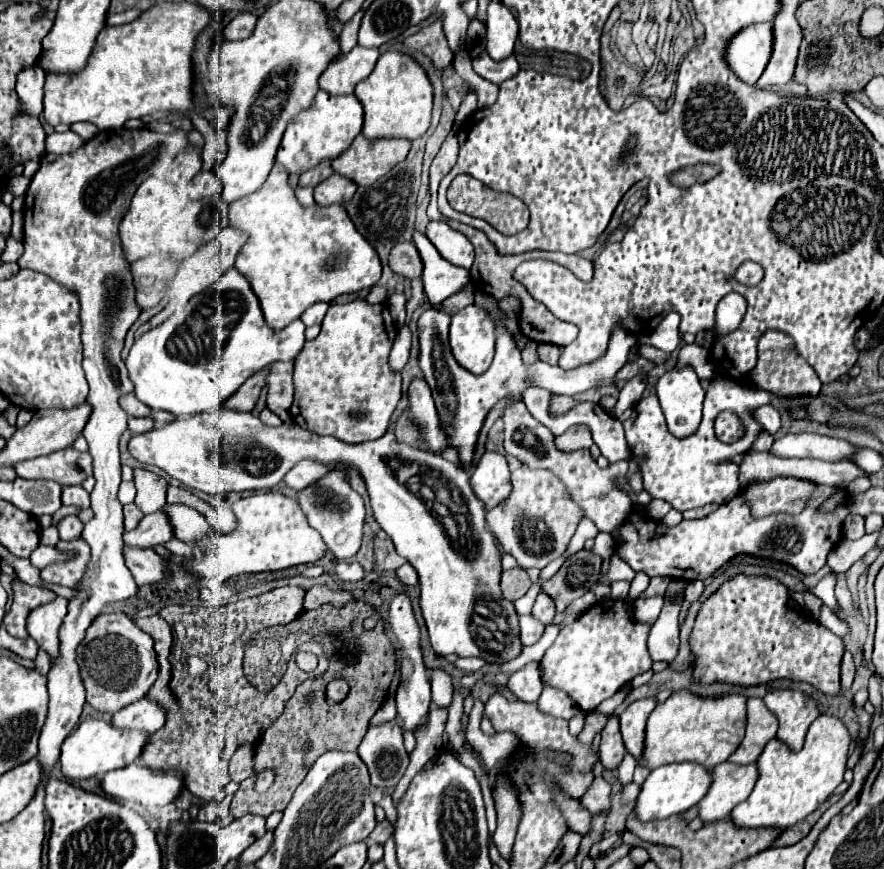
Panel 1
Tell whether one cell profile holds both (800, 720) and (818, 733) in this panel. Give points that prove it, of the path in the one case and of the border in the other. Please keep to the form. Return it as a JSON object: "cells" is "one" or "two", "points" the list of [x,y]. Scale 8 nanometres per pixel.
{"cells":"two","points":[[776,738],[785,743],[790,748],[790,751],[801,751],[810,725],[821,714]]}

